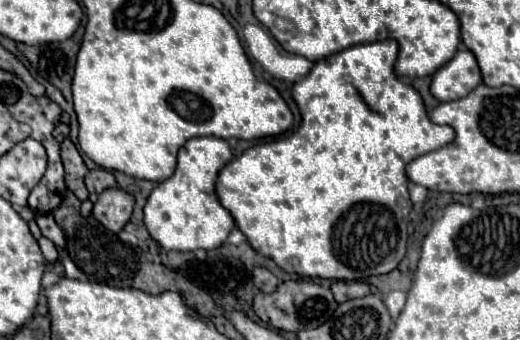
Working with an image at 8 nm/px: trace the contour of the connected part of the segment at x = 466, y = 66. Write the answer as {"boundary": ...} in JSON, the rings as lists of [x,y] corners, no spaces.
{"boundary":[[[457,51],[455,57],[445,63],[431,83],[431,93],[439,101],[455,101],[467,97],[481,83],[481,71],[471,51]]]}

